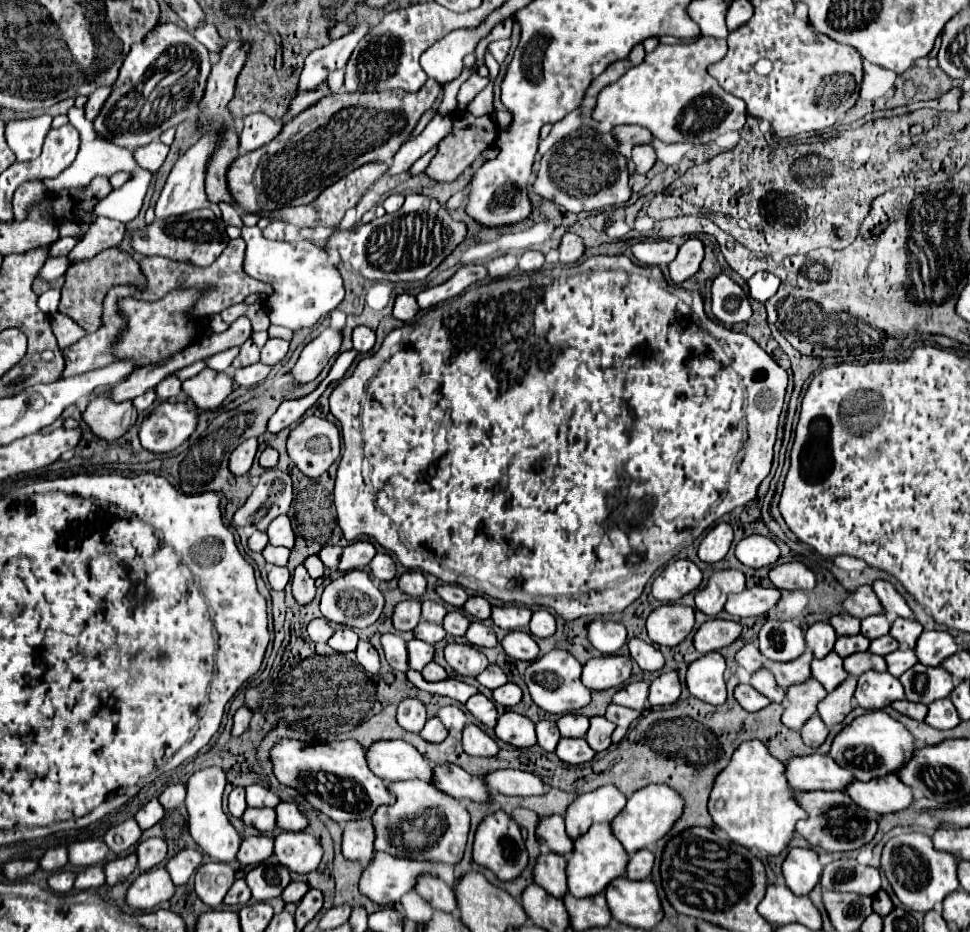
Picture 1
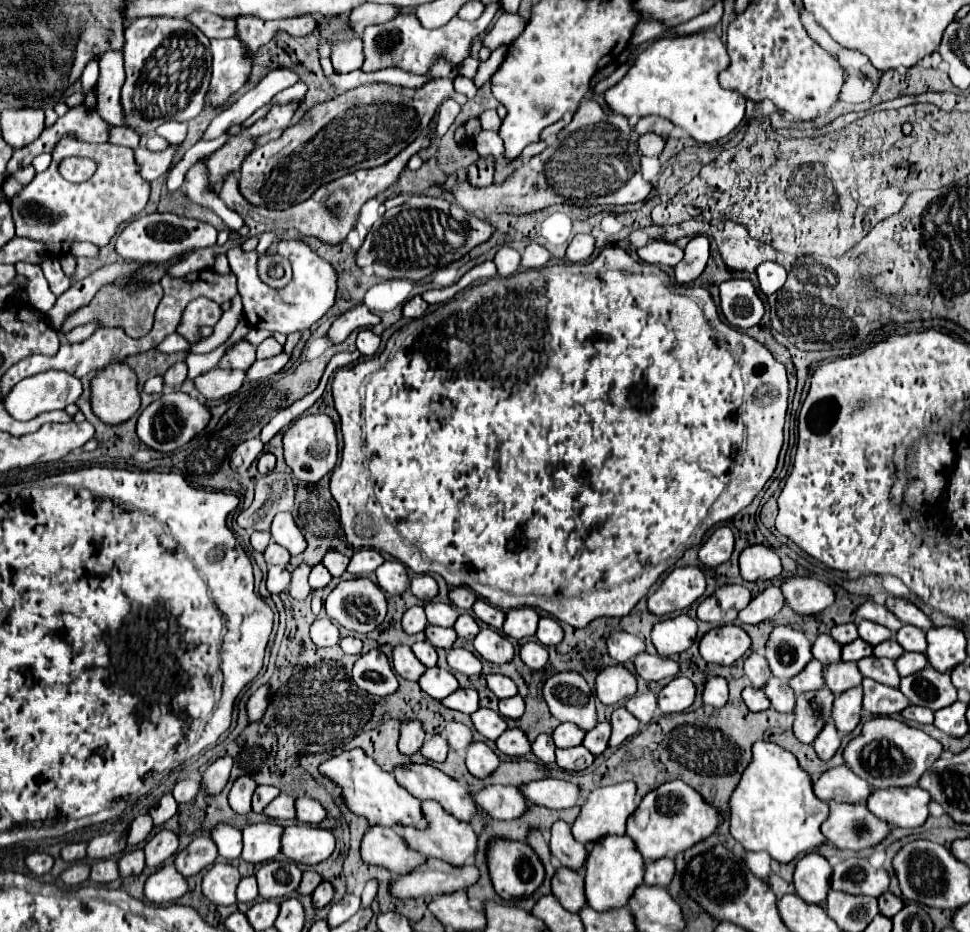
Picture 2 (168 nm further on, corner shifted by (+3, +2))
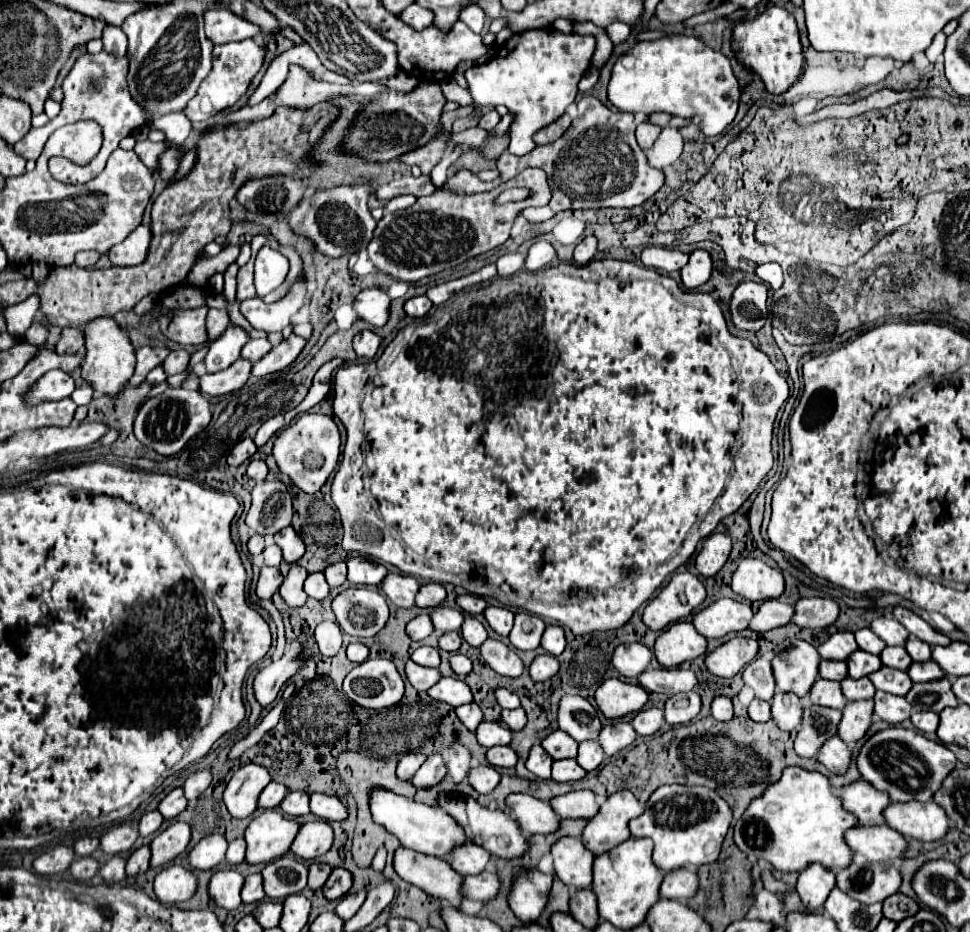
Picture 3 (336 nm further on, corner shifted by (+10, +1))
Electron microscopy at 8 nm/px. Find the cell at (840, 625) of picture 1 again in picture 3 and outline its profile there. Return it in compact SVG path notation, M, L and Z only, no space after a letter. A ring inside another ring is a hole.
M836 631L826 643L818 647L818 653L828 661L848 661L848 655L852 655L852 651L858 651L858 647L854 633L850 631Z

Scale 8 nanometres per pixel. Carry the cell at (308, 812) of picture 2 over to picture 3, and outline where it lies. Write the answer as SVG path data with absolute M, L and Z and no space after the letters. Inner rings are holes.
M314 793L310 797L310 809L314 815L326 821L344 821L348 817L348 807L336 795Z

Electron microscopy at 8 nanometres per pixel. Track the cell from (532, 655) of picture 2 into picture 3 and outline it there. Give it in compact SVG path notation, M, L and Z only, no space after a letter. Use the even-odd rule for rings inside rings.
M540 655L530 665L530 677L534 681L548 681L560 671L560 661L552 655Z

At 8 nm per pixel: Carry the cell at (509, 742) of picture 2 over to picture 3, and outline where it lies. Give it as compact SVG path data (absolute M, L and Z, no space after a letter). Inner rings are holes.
M492 747L486 753L486 759L492 767L514 767L516 765L516 753L512 747Z

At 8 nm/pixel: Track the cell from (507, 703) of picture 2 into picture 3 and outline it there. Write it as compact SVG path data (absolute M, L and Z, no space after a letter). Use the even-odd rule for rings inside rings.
M520 707L520 709L512 709L512 711L504 709L504 711L502 711L502 719L504 719L504 723L506 723L512 731L522 731L522 727L526 725L526 713L522 711L522 707Z

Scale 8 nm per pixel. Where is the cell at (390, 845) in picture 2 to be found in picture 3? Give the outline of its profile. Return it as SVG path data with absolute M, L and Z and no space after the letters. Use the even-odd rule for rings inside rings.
M400 847L394 855L394 869L404 881L420 887L434 899L446 899L452 907L460 909L464 899L464 877L456 873L444 859L428 857L408 847Z

